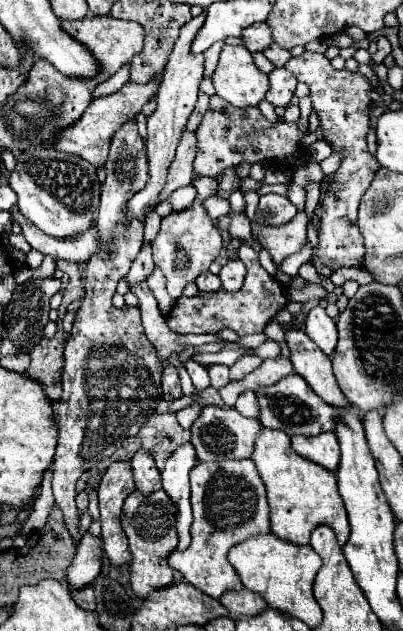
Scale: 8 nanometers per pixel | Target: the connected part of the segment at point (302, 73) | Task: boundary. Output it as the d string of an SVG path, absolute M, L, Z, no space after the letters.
M304 52L302 56L290 58L284 66L298 82L308 84L312 110L320 118L320 130L324 142L342 156L340 168L324 176L320 184L328 184L326 194L320 194L316 216L320 220L318 246L310 258L322 278L330 278L338 268L352 268L364 264L364 240L358 232L358 204L362 194L368 190L374 174L380 170L378 160L368 152L366 135L370 127L370 84L360 72L334 70L324 54Z

